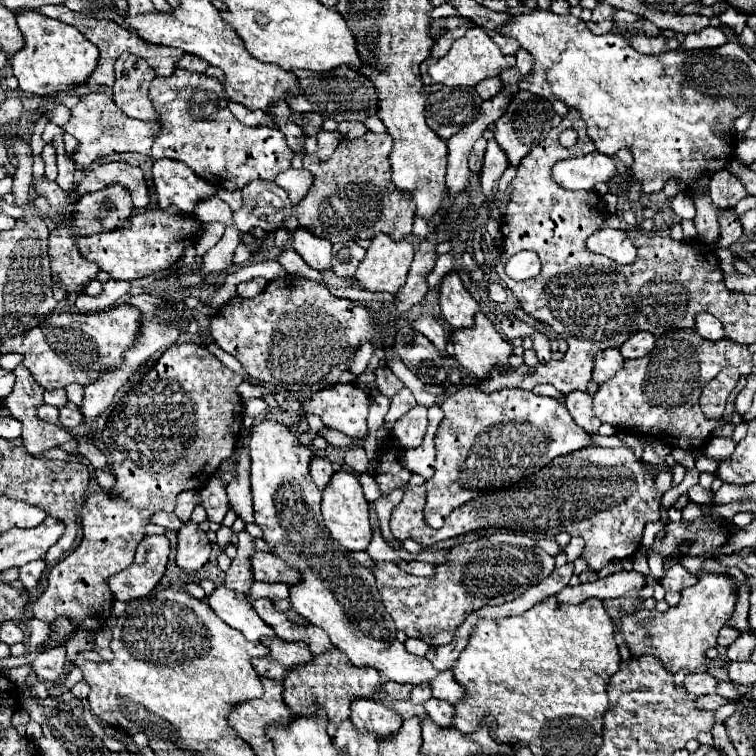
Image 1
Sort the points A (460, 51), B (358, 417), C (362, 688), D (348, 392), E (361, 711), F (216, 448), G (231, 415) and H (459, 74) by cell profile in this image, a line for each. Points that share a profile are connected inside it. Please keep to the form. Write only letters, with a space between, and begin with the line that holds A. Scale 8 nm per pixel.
A H
B D
C
E
F G

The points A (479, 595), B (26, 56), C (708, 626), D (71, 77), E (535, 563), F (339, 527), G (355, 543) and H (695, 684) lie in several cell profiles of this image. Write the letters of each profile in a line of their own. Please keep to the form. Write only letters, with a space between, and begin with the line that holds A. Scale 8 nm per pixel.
A E
B D
C
F G
H

